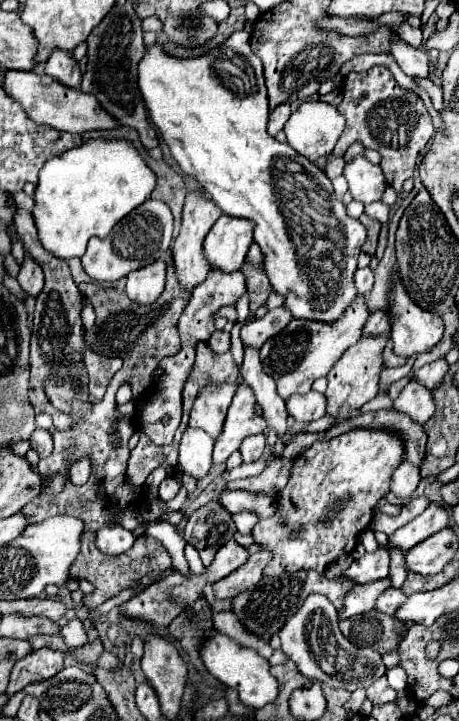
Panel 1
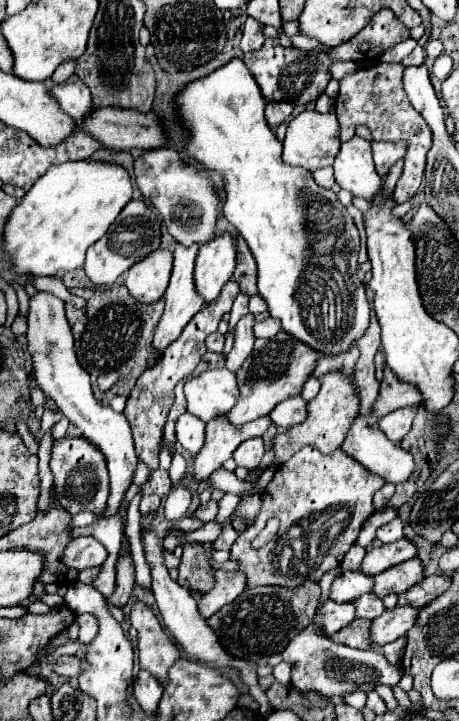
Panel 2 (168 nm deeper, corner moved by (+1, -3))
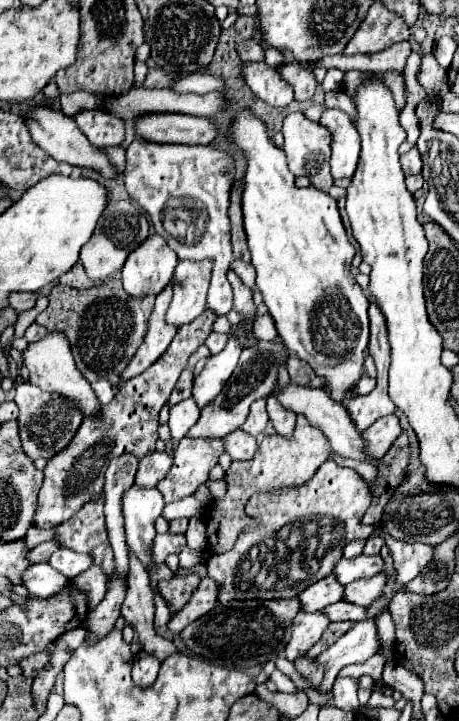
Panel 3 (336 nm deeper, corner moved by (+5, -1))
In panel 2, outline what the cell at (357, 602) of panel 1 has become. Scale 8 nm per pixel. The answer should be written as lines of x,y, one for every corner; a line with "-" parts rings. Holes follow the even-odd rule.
328,600
320,606
316,616
312,618
312,626
316,626
316,630
320,630
322,634
332,636
334,632
342,630
352,620
354,620
354,604
352,602
336,604
336,602

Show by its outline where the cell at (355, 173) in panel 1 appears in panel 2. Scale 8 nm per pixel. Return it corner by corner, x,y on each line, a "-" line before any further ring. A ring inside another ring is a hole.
354,136
352,140
342,142
334,162
334,178
340,188
366,200
380,192
382,178
374,168
372,146
368,140

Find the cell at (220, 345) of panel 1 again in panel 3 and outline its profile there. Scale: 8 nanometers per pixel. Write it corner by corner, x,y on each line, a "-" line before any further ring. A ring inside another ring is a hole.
212,332
212,334
206,338
204,344
208,346
208,350
210,350
212,354
218,354
218,352
224,348
224,344
226,344
226,334
216,334
216,332

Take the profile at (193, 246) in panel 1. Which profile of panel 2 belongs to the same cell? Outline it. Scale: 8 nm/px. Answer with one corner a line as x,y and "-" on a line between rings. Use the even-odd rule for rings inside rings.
176,244
174,246
174,270
172,270
172,278
170,278
170,284
168,284
168,290
164,294
164,302
166,302
166,308
164,308
164,314
154,330
154,340
152,340
152,348
162,354
180,334
182,330
186,328
186,324
192,320
192,316
196,312
200,312
202,308
202,300
200,296
196,294
196,288
194,288
194,280
192,280
192,274
194,274
194,260
196,260
196,254
198,254
198,246
180,246

